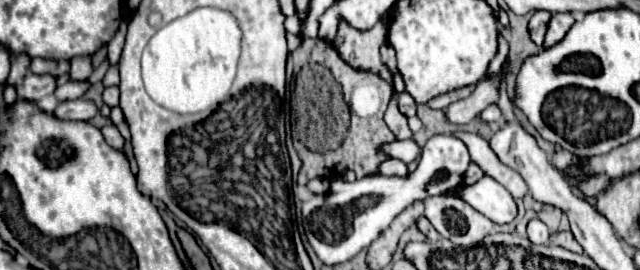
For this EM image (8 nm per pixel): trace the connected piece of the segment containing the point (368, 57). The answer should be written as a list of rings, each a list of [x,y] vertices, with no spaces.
[[[340,20],[338,34],[332,40],[338,54],[352,66],[360,70],[374,72],[384,80],[392,82],[390,70],[380,60],[380,46],[386,42],[386,28],[376,28],[368,32],[354,30],[346,20]]]

